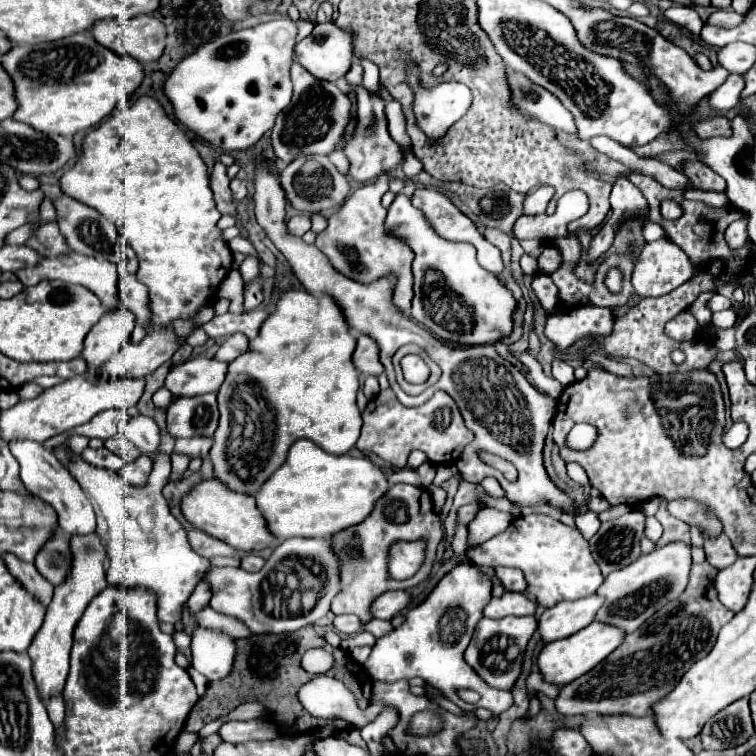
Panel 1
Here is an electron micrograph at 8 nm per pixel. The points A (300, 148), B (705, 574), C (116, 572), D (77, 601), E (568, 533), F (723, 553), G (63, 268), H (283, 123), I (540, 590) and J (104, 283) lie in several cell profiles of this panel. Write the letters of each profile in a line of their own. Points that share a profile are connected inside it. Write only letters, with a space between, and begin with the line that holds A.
A H
B
C
D
E I
F
G J

